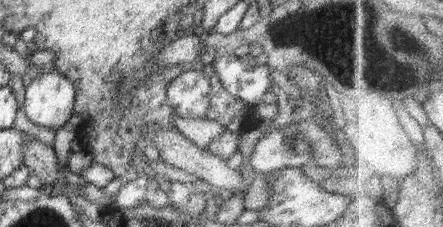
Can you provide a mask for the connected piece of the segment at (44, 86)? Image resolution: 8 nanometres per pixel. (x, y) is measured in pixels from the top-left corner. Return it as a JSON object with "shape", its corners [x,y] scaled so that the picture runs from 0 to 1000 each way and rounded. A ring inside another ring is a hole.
{"shape":[[[117,304],[106,322],[90,322],[72,339],[65,374],[56,379],[54,489],[74,546],[108,573],[129,573],[149,551],[165,511],[169,423],[169,370]]]}

